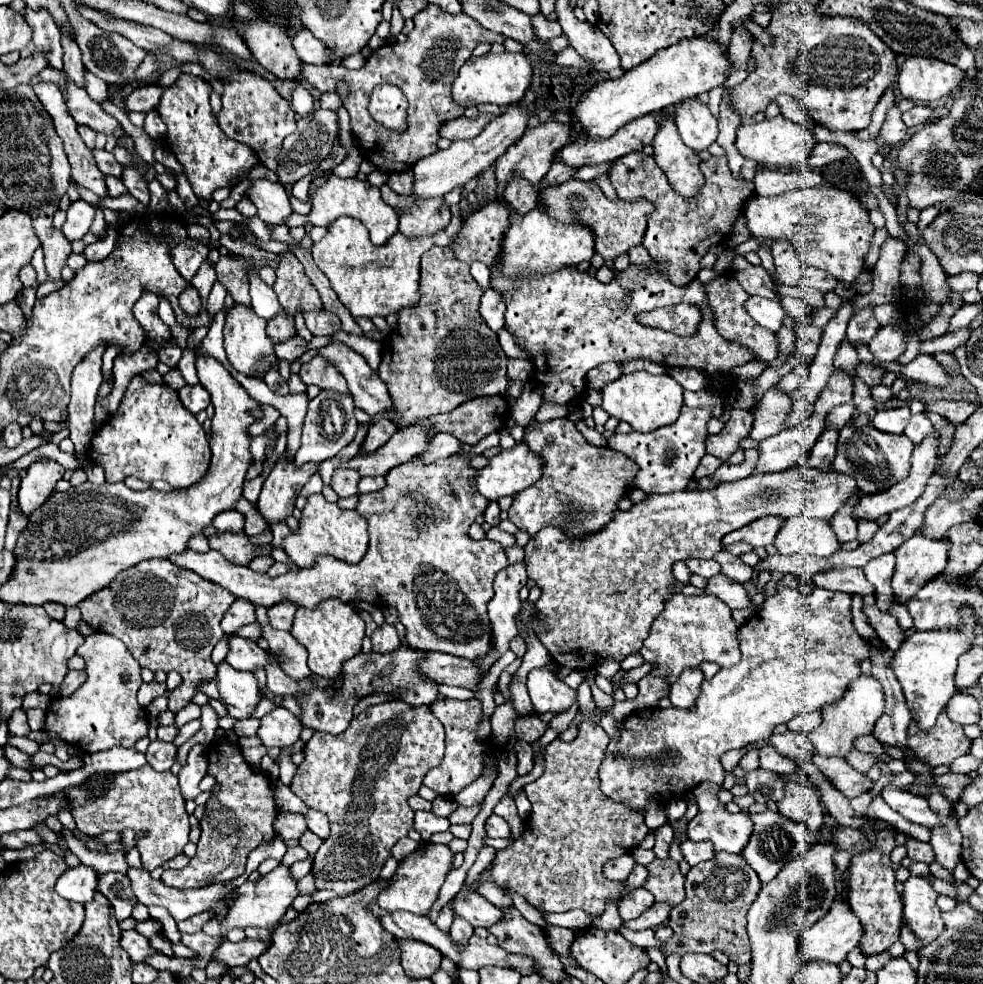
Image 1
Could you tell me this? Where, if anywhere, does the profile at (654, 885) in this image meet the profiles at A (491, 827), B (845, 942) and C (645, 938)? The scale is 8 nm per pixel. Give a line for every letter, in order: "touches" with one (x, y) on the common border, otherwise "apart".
A: apart
B: apart
C: apart

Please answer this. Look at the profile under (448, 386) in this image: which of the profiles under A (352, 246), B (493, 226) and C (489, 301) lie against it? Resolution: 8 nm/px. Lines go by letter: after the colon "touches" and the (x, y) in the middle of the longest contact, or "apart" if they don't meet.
A: touches (419, 277)
B: touches (456, 256)
C: touches (484, 319)

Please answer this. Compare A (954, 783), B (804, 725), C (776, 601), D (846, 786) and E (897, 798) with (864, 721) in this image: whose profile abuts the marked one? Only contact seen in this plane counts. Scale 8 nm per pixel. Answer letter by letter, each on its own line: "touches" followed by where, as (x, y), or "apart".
A: apart
B: touches (819, 724)
C: touches (842, 695)
D: touches (829, 756)
E: apart

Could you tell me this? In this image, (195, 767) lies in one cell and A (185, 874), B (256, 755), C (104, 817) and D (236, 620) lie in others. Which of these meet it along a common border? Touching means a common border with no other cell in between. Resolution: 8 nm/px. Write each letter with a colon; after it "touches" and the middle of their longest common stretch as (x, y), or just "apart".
A: touches (206, 760)
B: apart
C: touches (179, 788)
D: apart

